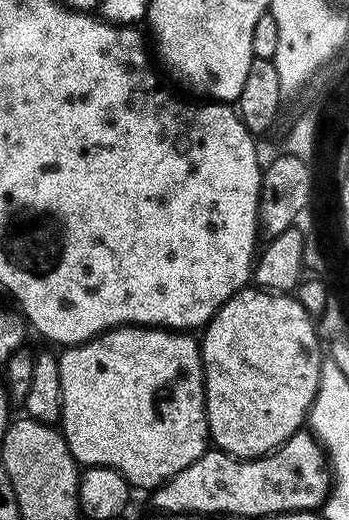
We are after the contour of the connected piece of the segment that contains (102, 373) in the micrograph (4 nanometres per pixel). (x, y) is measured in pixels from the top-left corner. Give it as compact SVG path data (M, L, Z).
M116 326L112 330L106 330L103 334L99 334L97 338L92 338L88 342L79 342L77 346L67 346L61 353L57 355L58 367L60 368L60 388L62 389L62 420L60 429L66 438L68 448L72 452L74 459L83 467L89 468L91 466L107 466L116 472L120 472L126 477L126 481L130 483L131 487L138 488L138 486L150 486L149 488L157 488L162 483L168 481L172 476L176 476L176 472L180 472L180 468L188 468L188 464L192 464L192 460L200 460L200 456L206 453L208 443L210 442L210 426L206 422L206 379L207 375L202 374L204 363L202 361L202 348L199 339L193 333L183 332L180 330L167 330L157 326Z

